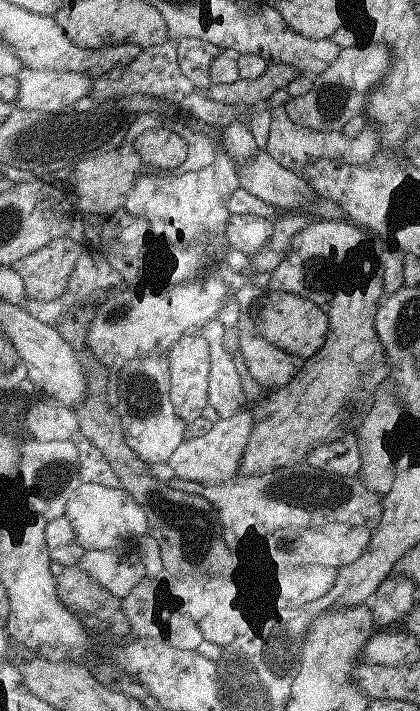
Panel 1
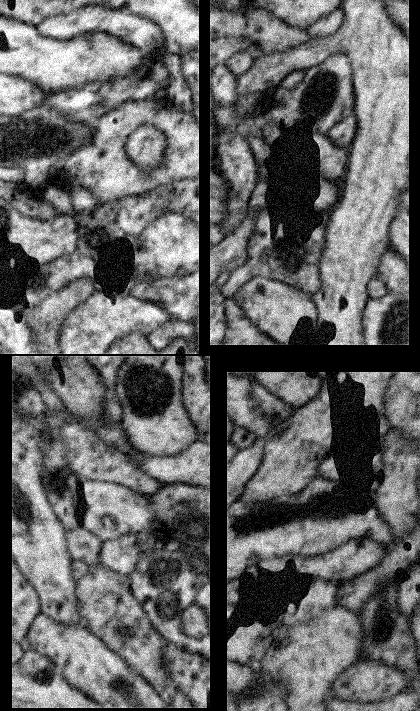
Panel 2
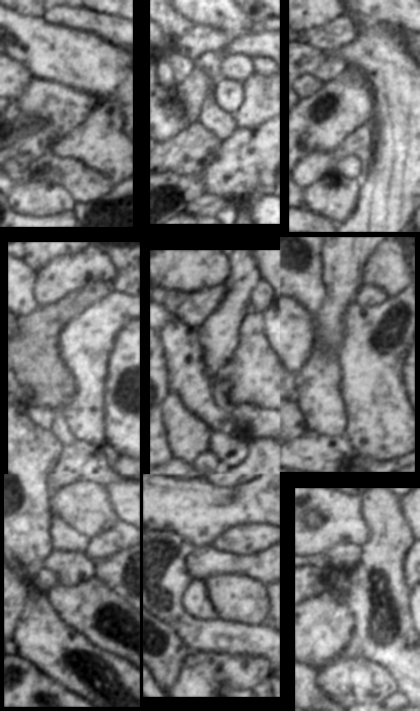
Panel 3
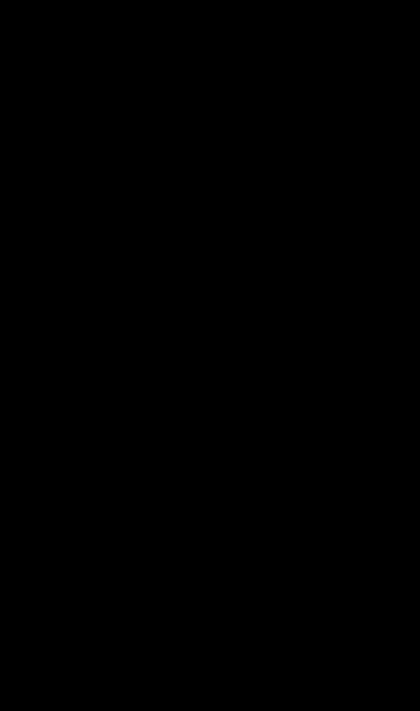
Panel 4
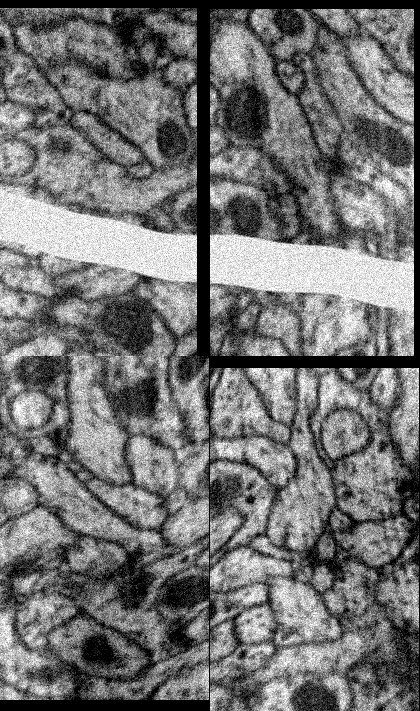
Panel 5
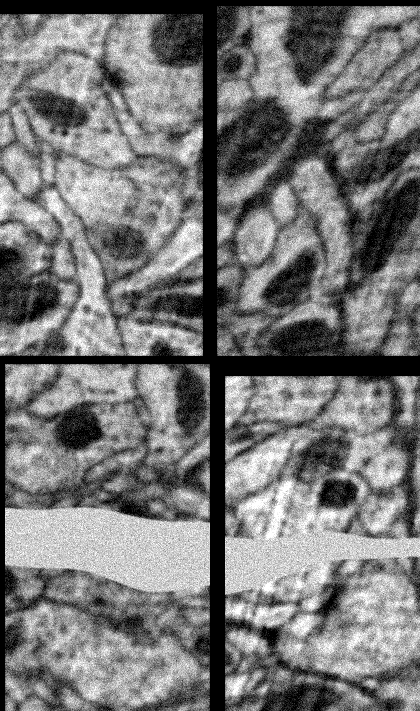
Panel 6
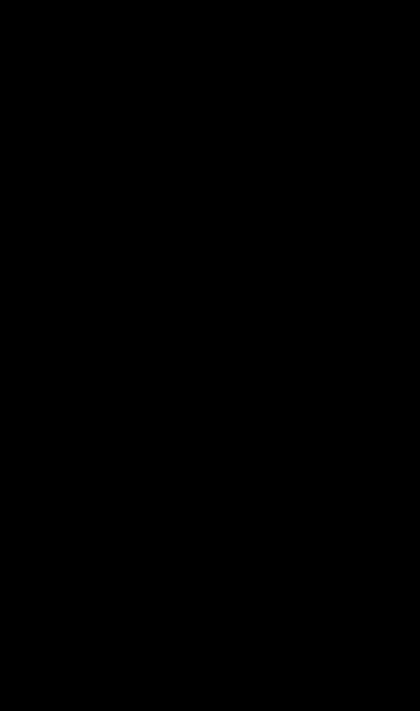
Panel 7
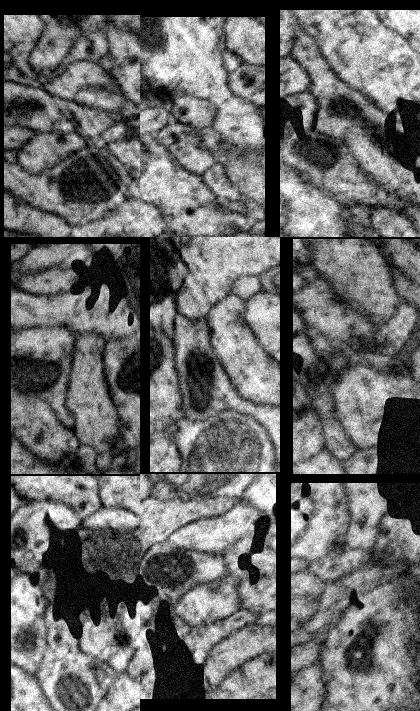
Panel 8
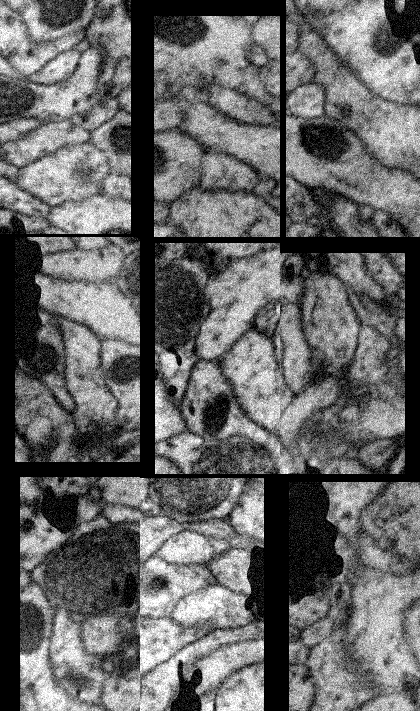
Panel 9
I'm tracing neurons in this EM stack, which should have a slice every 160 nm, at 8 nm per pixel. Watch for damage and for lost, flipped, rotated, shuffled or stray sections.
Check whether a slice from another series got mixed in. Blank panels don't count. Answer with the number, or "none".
6

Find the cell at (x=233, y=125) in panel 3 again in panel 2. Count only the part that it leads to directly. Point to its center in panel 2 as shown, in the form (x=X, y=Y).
(x=395, y=95)

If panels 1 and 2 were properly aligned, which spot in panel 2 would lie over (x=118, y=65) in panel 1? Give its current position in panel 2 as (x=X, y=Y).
(x=104, y=67)

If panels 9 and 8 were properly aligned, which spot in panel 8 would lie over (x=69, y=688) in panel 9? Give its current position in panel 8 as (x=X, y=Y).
(x=62, y=696)

